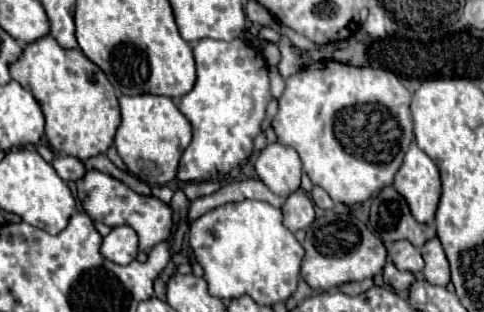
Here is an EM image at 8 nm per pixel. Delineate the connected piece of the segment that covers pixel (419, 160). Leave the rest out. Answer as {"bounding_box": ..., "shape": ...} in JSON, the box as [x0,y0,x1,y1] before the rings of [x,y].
{"bounding_box":[392,141,440,223],"shape":[[[412,141],[392,187],[404,195],[414,219],[432,223],[440,201],[440,173],[434,161]]]}

